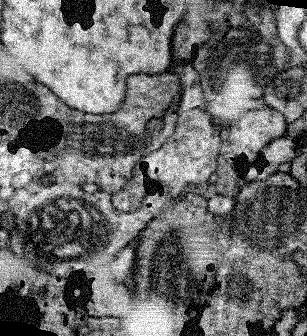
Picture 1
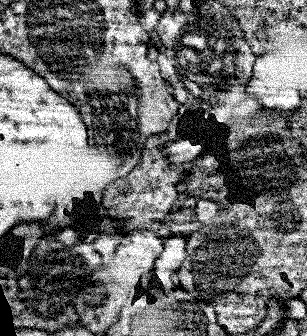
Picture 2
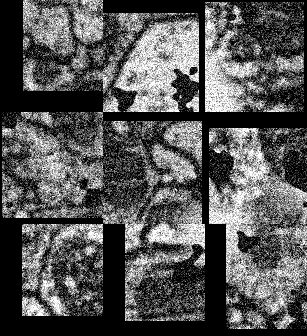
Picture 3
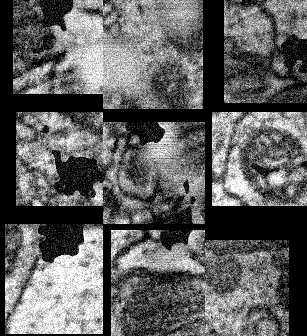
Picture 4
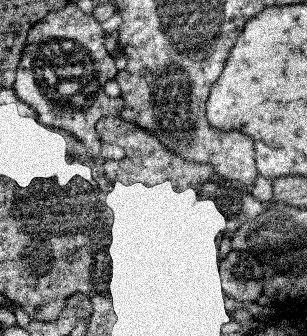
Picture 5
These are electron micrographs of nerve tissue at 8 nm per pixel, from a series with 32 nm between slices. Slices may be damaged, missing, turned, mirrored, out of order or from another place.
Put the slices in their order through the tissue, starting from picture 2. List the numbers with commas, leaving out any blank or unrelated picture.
2, 1, 3, 5, 4

